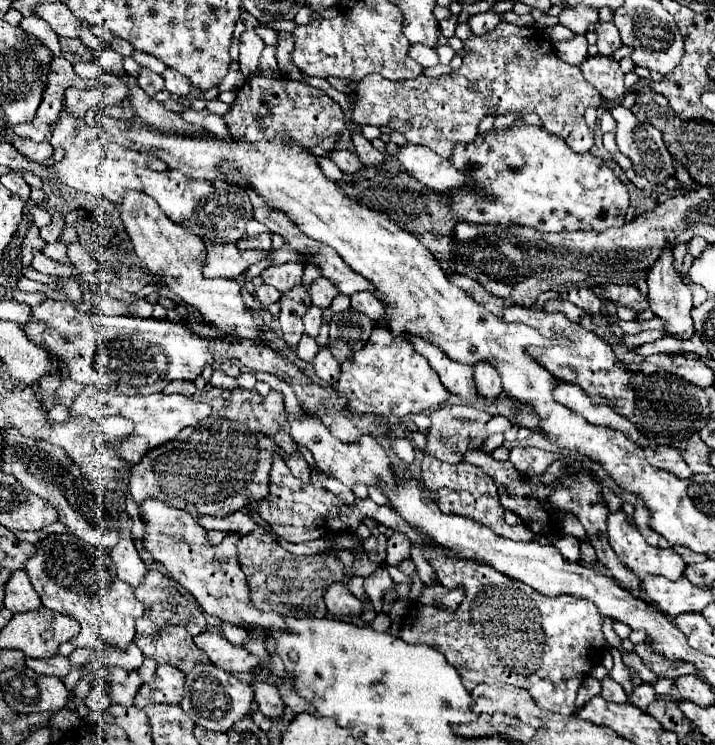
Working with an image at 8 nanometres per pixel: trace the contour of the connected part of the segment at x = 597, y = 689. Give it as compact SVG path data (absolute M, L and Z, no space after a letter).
M593 677L584 678L584 682L582 682L581 687L578 690L577 698L575 701L575 712L583 707L591 698L596 695L599 695L601 692L600 680L597 680Z

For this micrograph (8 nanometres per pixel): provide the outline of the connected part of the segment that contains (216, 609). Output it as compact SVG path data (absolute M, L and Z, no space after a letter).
M146 498L140 504L140 514L148 530L144 538L146 550L158 562L162 562L166 570L172 574L172 578L178 584L182 584L198 600L198 604L202 606L206 614L242 628L250 626L250 628L260 628L264 632L272 632L272 630L288 632L288 626L282 614L262 612L252 606L248 584L246 584L244 572L240 570L238 560L218 556L218 550L212 548L214 544L206 540L206 530L200 526L198 518L190 516L184 510L164 506L164 502L156 502L152 498Z

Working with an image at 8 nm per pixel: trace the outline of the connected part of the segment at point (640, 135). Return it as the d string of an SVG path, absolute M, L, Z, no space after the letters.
M614 106L612 110L612 116L616 118L618 122L618 128L616 128L616 142L618 142L618 148L624 156L628 156L632 160L632 168L638 176L644 176L646 180L650 180L652 184L664 184L666 178L674 176L676 174L676 168L674 168L674 162L672 162L672 156L668 158L668 150L662 142L662 134L660 130L656 130L654 126L648 126L648 124L640 124L636 120L636 116L632 114L632 110L626 110L622 106Z

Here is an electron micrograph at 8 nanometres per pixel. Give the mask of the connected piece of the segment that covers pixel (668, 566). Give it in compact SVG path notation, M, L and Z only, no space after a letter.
M624 512L610 514L610 516L608 516L608 536L610 536L610 546L612 546L612 550L616 552L618 560L638 576L640 584L642 584L642 580L644 580L648 574L666 576L668 580L676 580L676 578L684 576L686 564L682 562L682 558L680 558L676 552L672 552L672 550L662 550L662 548L656 548L656 546L646 544L644 538L642 538L642 534L636 530L636 524L630 524L630 522L626 520L626 514L624 514Z

